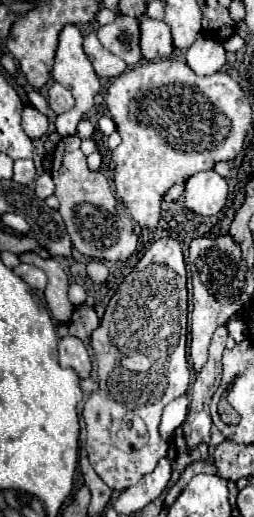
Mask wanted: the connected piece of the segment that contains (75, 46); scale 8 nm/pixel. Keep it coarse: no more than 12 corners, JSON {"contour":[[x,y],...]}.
{"contour":[[67,24],[51,76],[75,106],[57,116],[56,131],[76,134],[101,84],[83,52],[83,34]]}

